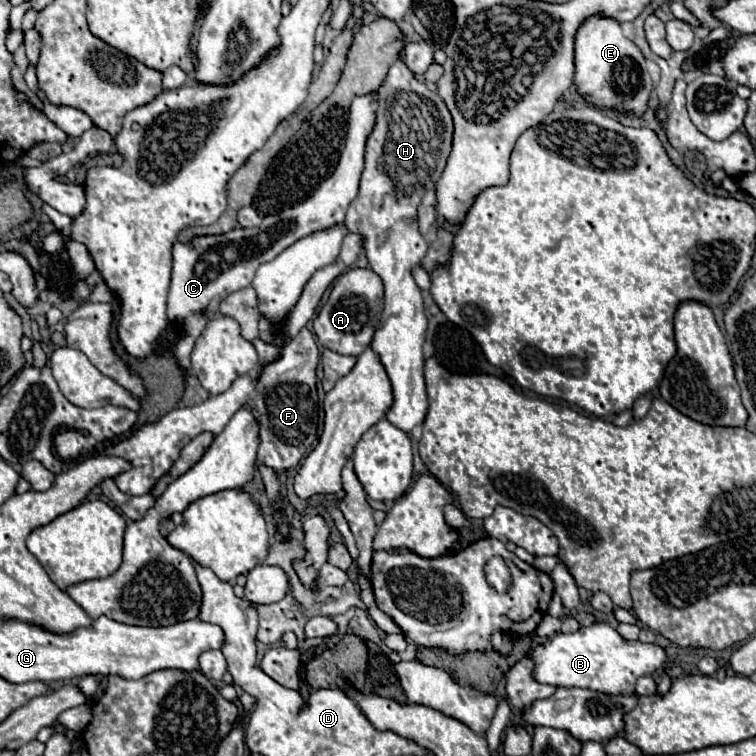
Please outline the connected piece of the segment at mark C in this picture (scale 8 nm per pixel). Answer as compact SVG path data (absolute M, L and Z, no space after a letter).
M370 91L366 95L354 97L350 107L346 145L340 155L338 167L326 181L322 181L322 185L310 199L306 199L296 207L284 209L278 215L264 217L260 227L252 227L252 229L236 227L230 233L192 237L188 243L182 243L182 241L174 243L172 247L174 267L172 267L172 285L170 285L172 297L168 295L168 319L184 327L184 337L176 343L176 349L174 349L174 357L178 359L180 367L190 369L190 353L194 349L194 343L200 337L206 323L210 321L210 317L218 311L220 301L232 291L250 287L258 265L272 261L286 247L290 247L292 243L296 243L298 239L314 231L344 223L346 209L352 203L352 199L358 195L358 181L364 169L366 139L370 137L376 125L376 111L378 111L376 95L378 91Z

